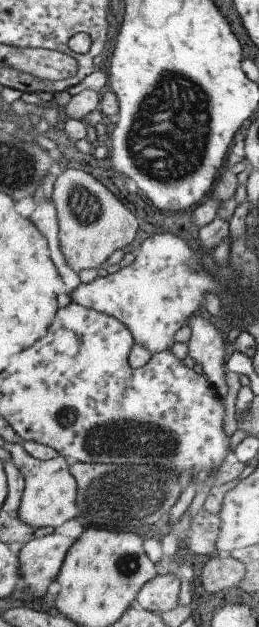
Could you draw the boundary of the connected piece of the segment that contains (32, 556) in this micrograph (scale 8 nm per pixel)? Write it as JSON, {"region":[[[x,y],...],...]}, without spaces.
{"region":[[[51,533],[31,538],[21,546],[17,552],[19,576],[33,598],[45,595],[45,589],[55,580],[71,542],[73,539],[69,537]]]}

